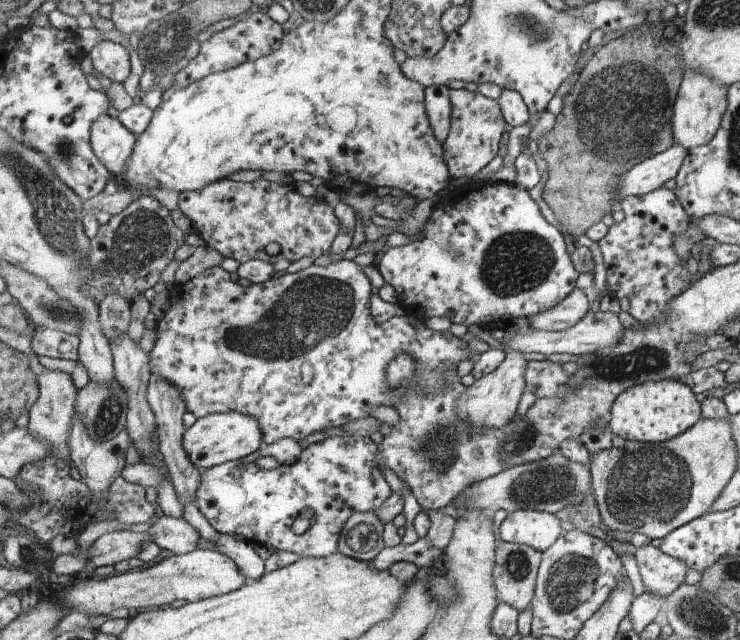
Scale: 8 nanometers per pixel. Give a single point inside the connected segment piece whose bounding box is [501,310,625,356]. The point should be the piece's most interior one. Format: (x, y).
(598, 330)

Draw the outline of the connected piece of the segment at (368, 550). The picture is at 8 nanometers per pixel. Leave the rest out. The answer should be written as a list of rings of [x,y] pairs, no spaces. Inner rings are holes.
[[[373,510],[365,511],[356,516],[344,529],[341,541],[342,552],[353,556],[357,561],[370,562],[375,558],[373,547],[378,538],[383,538],[384,525]],[[349,547],[351,550],[345,550]]]

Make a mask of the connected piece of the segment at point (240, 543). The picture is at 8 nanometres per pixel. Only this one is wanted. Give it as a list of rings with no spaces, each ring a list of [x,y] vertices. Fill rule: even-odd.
[[[222,534],[219,542],[212,547],[228,555],[247,582],[260,580],[266,574],[266,561],[256,552],[255,544],[235,535]]]

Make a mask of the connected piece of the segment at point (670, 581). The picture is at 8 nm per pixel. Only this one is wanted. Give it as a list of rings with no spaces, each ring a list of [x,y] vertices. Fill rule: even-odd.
[[[648,545],[639,548],[634,552],[634,558],[646,593],[668,598],[684,584],[689,568],[681,560],[662,552],[659,547]]]

